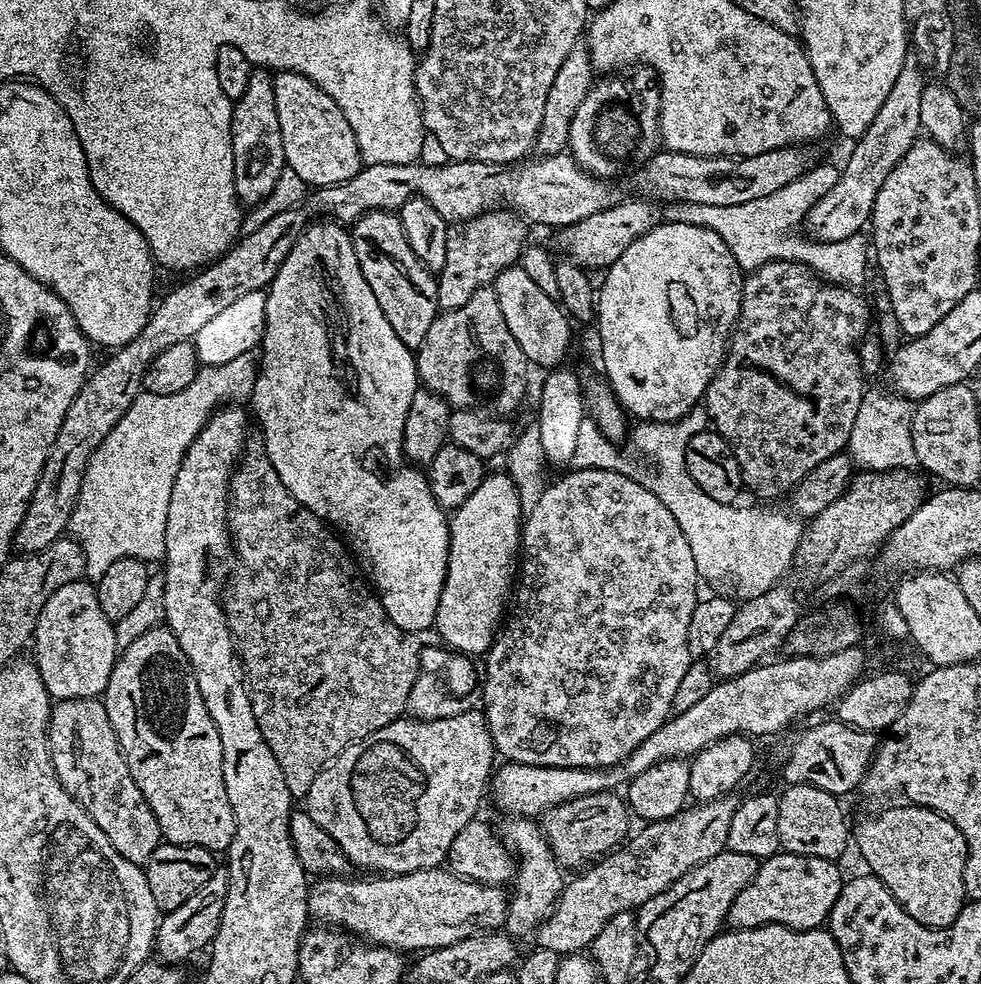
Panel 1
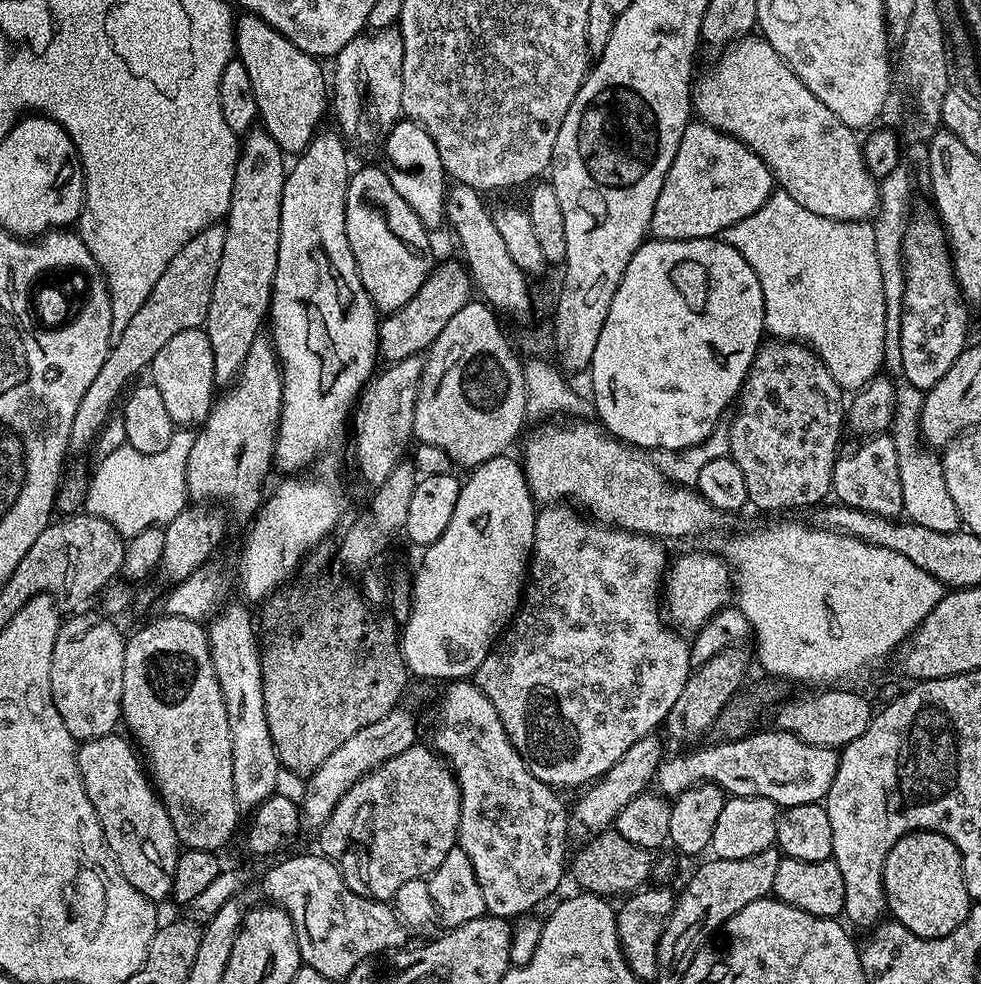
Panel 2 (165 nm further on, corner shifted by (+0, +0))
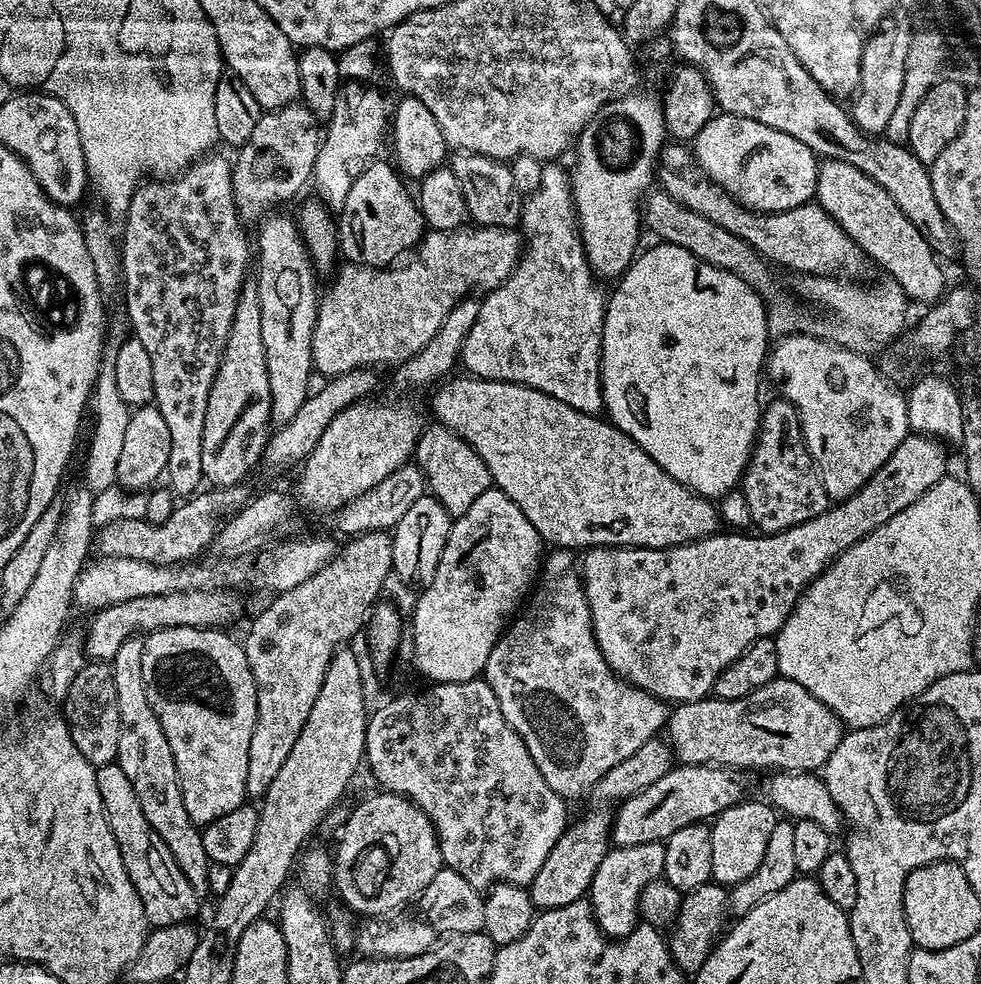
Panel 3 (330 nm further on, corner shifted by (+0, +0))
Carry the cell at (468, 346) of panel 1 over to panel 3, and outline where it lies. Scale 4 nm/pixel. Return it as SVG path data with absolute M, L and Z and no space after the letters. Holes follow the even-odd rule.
M432 422L429 428L427 426L421 431L414 460L424 472L427 491L453 518L466 514L466 510L474 506L474 501L493 487L486 462L482 462L480 455L464 439L439 422Z

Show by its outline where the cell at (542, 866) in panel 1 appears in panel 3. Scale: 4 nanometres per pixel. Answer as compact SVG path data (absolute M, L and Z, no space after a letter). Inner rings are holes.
M482 678L467 680L466 682L446 682L445 684L429 683L428 688L421 692L404 692L393 700L388 700L380 709L373 711L368 717L368 729L366 730L367 767L372 767L372 776L380 783L379 787L385 792L391 792L394 796L405 796L416 804L429 818L436 828L436 837L440 843L440 858L447 867L454 869L470 886L477 890L487 890L493 884L519 884L531 885L534 874L542 870L542 862L546 862L546 854L554 850L554 842L564 833L570 823L565 797L559 796L542 778L534 758L530 758L530 750L522 742L522 738L506 722L502 714L502 706L498 706L498 698L494 698L494 690Z

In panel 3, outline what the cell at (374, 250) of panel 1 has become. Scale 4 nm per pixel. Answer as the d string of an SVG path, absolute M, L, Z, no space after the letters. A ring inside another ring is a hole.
M377 158L368 164L366 170L358 174L354 186L350 186L350 194L346 194L346 202L338 209L338 252L349 264L365 268L386 268L395 265L401 257L415 249L426 231L424 215L420 213L413 193L411 196L404 189L400 182L401 175L389 161L388 164L384 158Z

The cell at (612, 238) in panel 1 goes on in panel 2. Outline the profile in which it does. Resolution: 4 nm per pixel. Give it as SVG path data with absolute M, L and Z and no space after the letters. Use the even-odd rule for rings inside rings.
M690 122L682 134L682 142L678 142L678 154L674 154L674 162L670 162L666 182L662 182L662 194L658 194L658 202L654 206L652 215L651 235L657 240L707 240L719 237L730 226L734 226L734 222L742 222L742 218L750 218L750 214L754 214L754 210L761 208L770 199L773 191L772 171L766 166L766 162L762 162L762 158L758 158L758 154L754 154L754 150L750 150L730 134L718 131L714 126L703 122Z

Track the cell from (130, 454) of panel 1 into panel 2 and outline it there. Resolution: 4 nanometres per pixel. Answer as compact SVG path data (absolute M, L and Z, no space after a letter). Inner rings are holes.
M180 428L162 452L144 453L125 444L104 456L101 465L89 477L87 513L104 518L128 540L148 528L173 521L187 507L190 498L185 476L190 446L194 446L193 433Z

